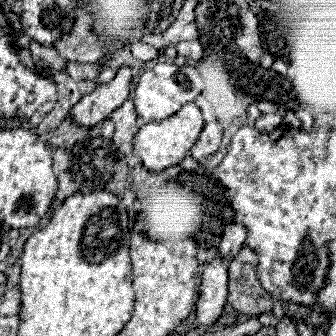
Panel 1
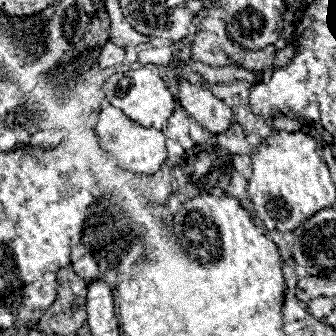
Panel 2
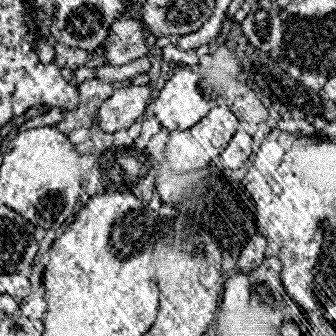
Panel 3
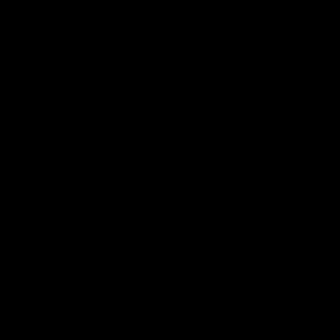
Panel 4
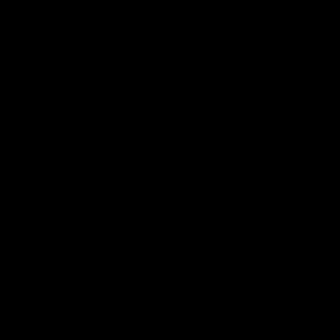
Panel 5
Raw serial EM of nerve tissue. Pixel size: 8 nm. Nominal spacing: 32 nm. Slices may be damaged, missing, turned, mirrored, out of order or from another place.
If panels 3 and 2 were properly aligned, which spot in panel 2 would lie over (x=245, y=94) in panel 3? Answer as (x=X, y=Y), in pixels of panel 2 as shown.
(x=85, y=93)

